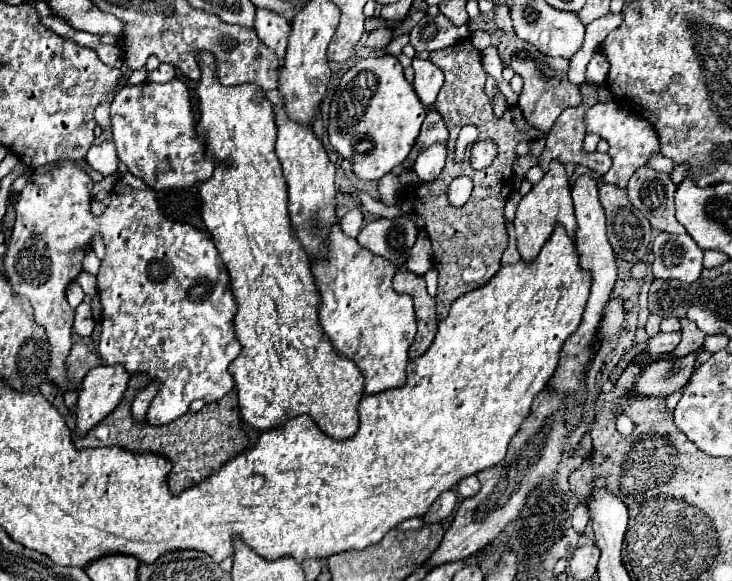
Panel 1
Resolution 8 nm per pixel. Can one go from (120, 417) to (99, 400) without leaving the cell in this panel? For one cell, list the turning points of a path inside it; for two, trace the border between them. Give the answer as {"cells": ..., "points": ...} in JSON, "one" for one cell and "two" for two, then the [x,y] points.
{"cells":"two","points":[[74,413],[77,420],[75,422],[75,434],[80,438],[85,437],[92,428],[97,426],[119,405],[128,386]]}

